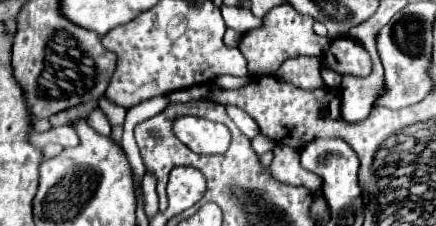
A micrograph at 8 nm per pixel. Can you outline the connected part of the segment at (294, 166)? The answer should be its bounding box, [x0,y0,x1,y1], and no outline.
[270,144,322,192]

